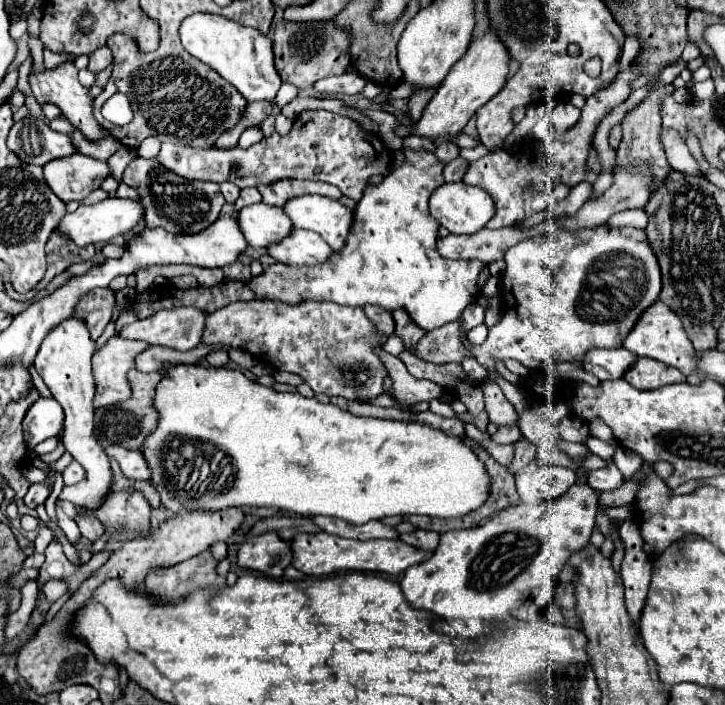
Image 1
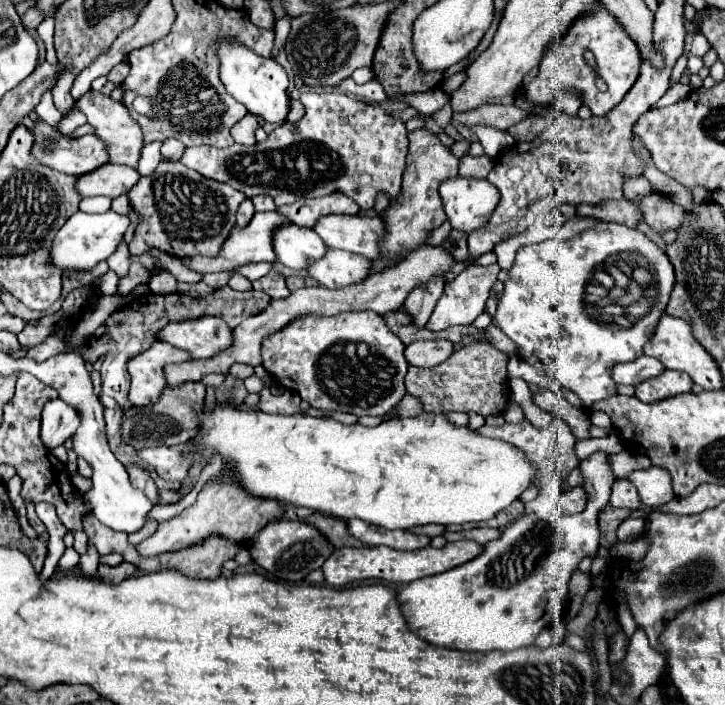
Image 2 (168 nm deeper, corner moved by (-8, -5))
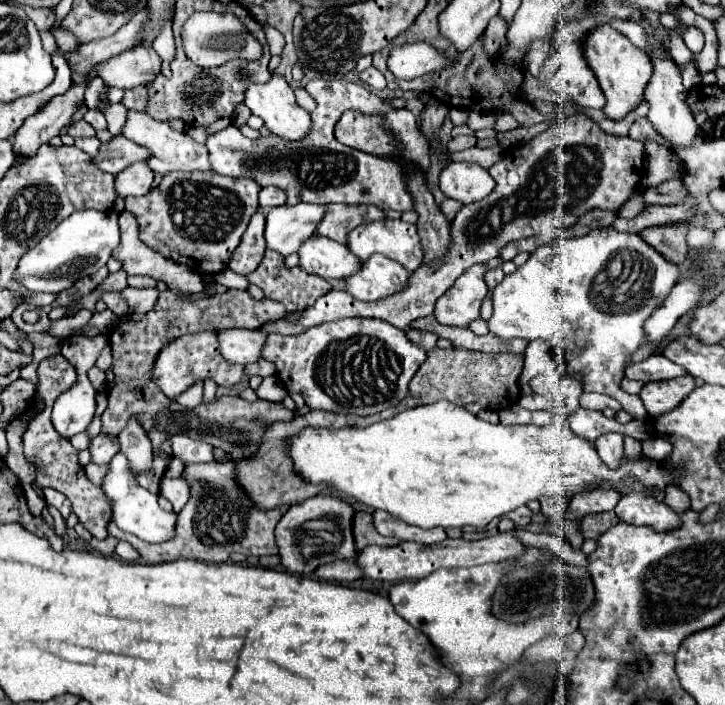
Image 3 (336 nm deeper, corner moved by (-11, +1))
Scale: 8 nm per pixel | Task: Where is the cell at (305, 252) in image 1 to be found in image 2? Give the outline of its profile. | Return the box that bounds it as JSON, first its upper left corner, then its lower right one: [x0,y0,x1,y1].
[308,248,372,290]

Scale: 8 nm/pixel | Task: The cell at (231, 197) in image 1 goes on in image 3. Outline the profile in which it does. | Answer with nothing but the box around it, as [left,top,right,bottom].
[227,206,265,276]

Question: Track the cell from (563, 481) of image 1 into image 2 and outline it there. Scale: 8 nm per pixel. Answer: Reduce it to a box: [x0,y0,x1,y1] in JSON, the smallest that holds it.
[560,486,588,514]

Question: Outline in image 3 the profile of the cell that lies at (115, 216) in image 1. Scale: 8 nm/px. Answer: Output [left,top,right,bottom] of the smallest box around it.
[17,210,119,292]

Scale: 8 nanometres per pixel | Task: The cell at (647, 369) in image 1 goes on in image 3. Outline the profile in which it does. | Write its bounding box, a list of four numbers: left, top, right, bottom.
[639,374,695,416]

